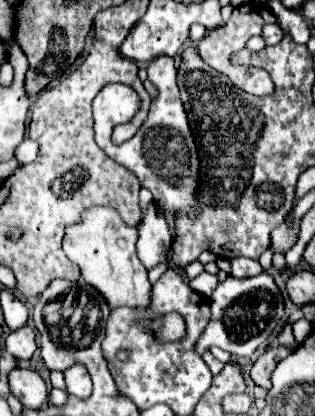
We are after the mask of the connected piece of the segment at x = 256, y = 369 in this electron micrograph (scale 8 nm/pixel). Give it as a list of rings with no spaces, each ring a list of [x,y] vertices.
[[[274,344],[272,348],[268,348],[268,350],[254,362],[254,366],[252,366],[250,378],[254,380],[254,384],[270,390],[270,388],[272,388],[270,376],[272,376],[272,372],[274,372],[274,368],[276,368],[276,364],[278,364],[282,358],[286,358],[288,354],[290,354],[290,350],[288,350],[288,348],[282,348],[282,346],[278,346],[278,344]]]

